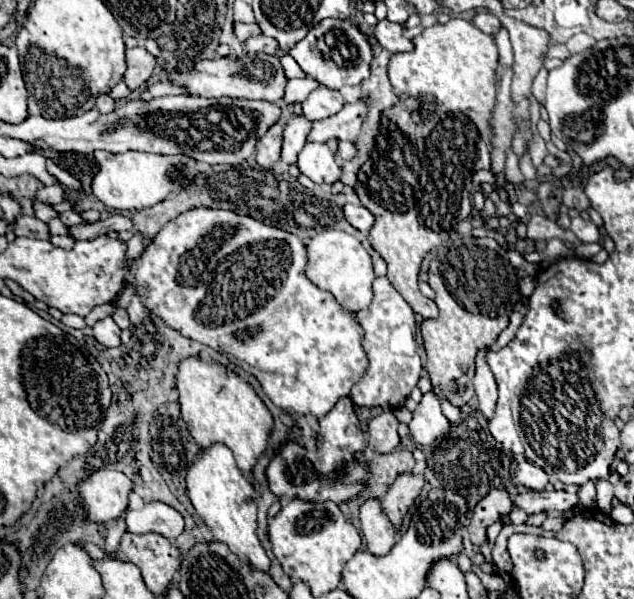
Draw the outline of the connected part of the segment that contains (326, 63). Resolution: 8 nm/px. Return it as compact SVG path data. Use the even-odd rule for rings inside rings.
M319 26L313 28L313 30L305 36L305 40L297 42L297 46L289 50L289 54L291 54L291 56L297 60L297 64L307 72L307 76L319 80L319 82L321 82L323 86L327 86L327 88L337 88L337 90L339 90L341 86L361 84L365 78L369 78L369 64L371 64L371 60L373 60L373 50L371 50L371 46L369 46L369 42L367 42L367 36L361 34L361 44L355 42L353 54L351 54L351 48L349 48L349 66L337 64L331 52L333 52L333 46L329 46L329 44L325 42L325 34L323 34L323 30L321 30Z

